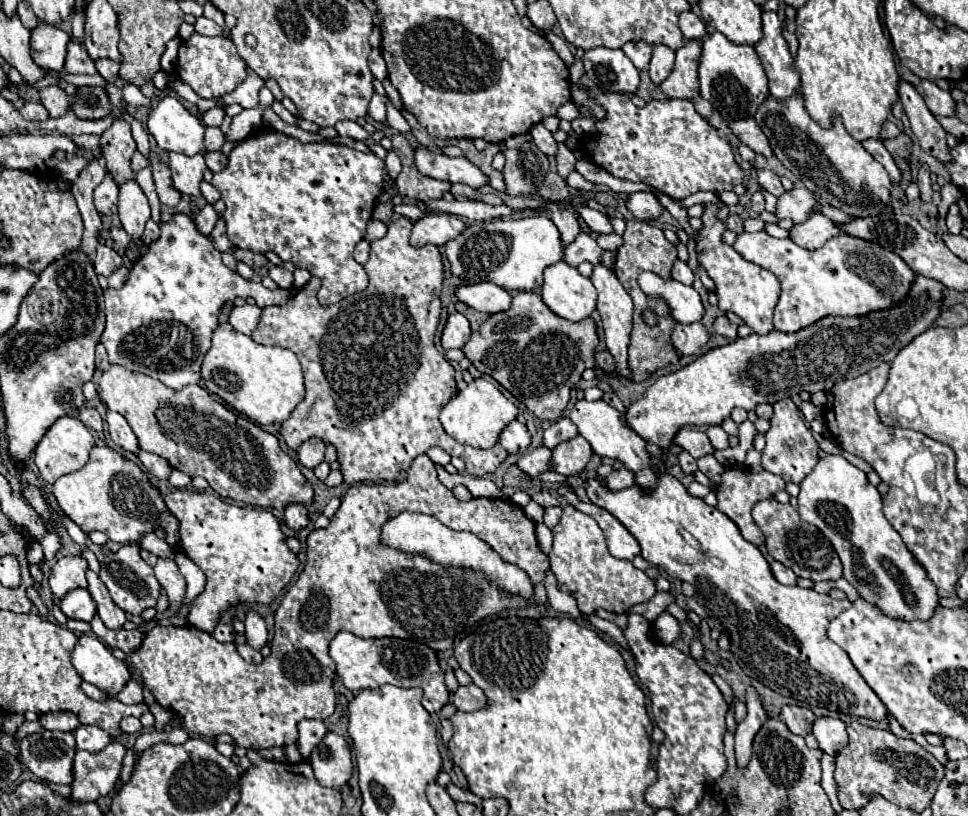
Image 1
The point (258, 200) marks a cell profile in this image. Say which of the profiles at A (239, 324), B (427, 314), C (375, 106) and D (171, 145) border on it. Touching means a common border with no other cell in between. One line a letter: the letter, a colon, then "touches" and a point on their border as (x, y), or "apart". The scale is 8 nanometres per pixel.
A: apart
B: touches (341, 299)
C: apart
D: apart

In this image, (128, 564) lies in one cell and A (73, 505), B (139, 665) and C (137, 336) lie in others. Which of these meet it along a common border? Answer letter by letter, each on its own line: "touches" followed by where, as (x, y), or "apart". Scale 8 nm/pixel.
A: touches (128, 543)
B: apart
C: apart

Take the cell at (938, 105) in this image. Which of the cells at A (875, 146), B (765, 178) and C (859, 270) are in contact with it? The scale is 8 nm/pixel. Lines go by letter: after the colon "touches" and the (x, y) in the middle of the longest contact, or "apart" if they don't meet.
A: apart
B: apart
C: apart

